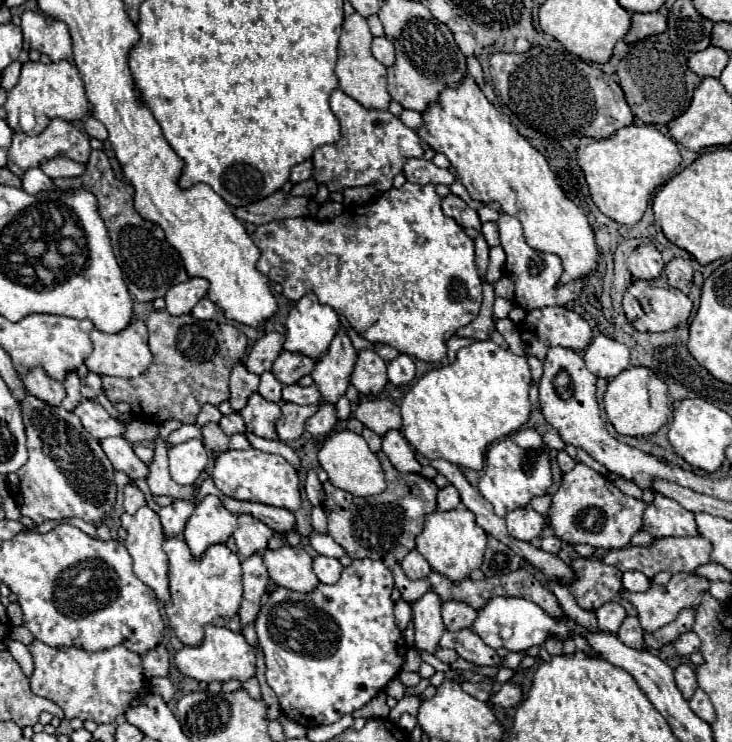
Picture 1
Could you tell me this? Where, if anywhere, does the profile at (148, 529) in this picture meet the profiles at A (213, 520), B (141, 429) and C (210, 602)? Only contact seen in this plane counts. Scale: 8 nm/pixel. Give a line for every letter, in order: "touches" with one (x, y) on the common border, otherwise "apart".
A: apart
B: apart
C: touches (167, 572)

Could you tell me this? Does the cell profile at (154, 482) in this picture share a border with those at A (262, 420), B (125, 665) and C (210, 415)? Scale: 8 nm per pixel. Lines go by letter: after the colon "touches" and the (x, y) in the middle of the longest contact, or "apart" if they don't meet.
A: apart
B: apart
C: apart

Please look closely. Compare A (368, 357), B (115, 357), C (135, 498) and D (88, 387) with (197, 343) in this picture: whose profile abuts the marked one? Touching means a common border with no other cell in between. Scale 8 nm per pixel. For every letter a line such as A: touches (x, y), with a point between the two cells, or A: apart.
A: apart
B: touches (149, 365)
C: apart
D: touches (101, 384)

